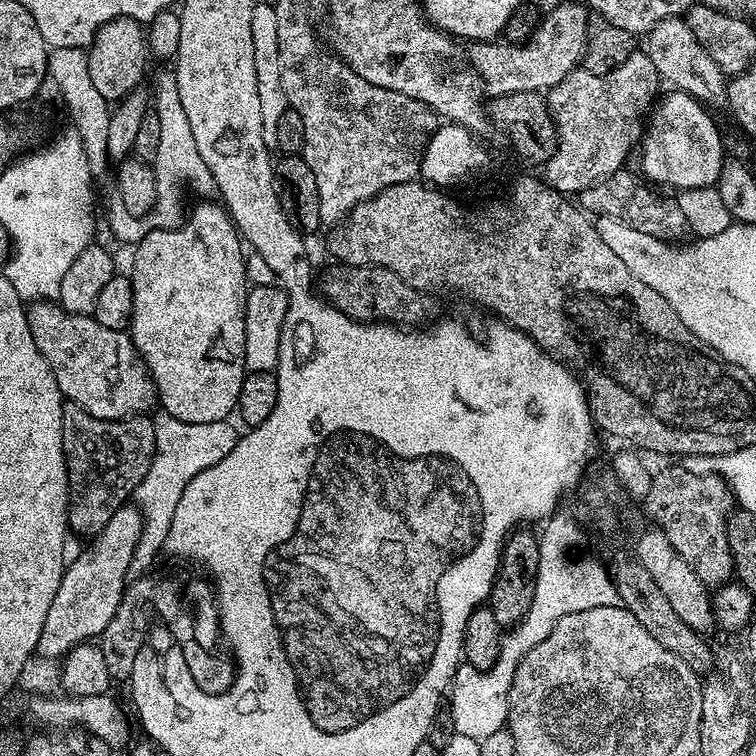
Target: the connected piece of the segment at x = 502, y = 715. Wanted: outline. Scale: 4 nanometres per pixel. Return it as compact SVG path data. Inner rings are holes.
M501 646L494 666L482 669L461 662L456 667L450 685L450 711L456 727L455 735L482 741L493 732L503 729L508 722L508 699L510 686L514 682L517 661L508 657L508 648Z

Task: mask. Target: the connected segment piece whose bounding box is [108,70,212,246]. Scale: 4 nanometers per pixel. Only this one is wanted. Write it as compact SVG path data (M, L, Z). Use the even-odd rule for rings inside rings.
M171 71L160 72L156 76L156 85L150 88L154 97L154 115L158 118L158 150L154 157L154 169L157 182L156 205L146 216L131 216L119 202L112 202L108 208L108 216L112 219L112 232L124 244L135 246L139 244L142 235L142 227L148 230L157 228L175 228L181 223L180 200L176 197L176 183L179 180L205 180L211 181L210 170L202 157L198 154L197 145L194 142L193 131L190 130L189 119L186 118L185 109L181 99L178 98L178 87Z

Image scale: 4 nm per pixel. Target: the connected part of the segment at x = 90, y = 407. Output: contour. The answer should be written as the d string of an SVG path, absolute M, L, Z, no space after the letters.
M52 300L35 301L27 309L27 313L34 346L40 351L42 358L46 358L65 401L77 404L79 408L86 410L86 414L103 420L129 420L131 416L151 413L157 407L156 383L152 381L152 375L148 373L138 350L132 345L132 337L127 331L106 330L106 326L102 326L90 314L67 312Z

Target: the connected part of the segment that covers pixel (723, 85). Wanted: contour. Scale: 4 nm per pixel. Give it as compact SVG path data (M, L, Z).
M669 18L658 22L646 34L646 51L650 62L654 62L654 70L660 75L661 81L665 85L671 86L675 91L684 92L688 96L693 96L705 106L712 104L727 105L727 90L729 81L726 79L723 70L702 50L698 38L690 30L687 19Z

